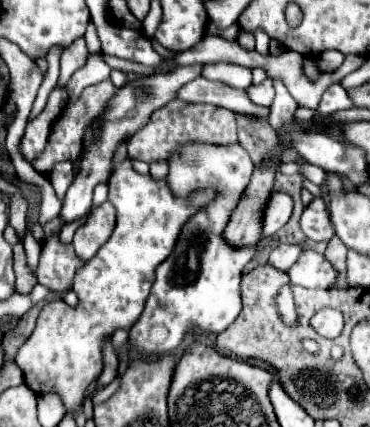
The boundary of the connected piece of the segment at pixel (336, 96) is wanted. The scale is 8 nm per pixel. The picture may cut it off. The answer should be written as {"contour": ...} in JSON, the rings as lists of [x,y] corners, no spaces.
{"contour":[[[338,83],[338,85],[330,85],[330,87],[328,87],[328,91],[324,93],[324,97],[322,97],[322,101],[320,101],[320,107],[318,107],[316,111],[318,111],[322,117],[326,117],[326,115],[332,115],[332,113],[336,113],[336,111],[350,109],[350,107],[354,107],[354,103],[348,98],[346,91],[342,89],[342,85]]]}

